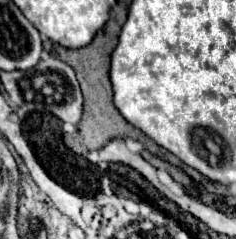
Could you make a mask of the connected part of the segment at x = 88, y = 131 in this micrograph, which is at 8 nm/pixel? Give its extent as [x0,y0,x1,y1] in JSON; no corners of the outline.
[54,19,220,193]

